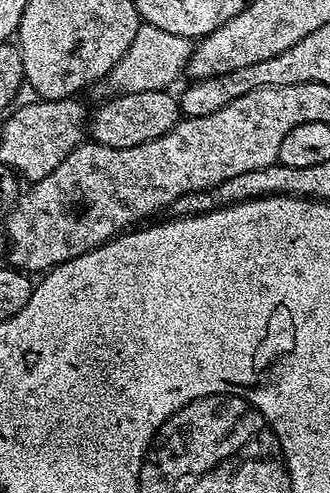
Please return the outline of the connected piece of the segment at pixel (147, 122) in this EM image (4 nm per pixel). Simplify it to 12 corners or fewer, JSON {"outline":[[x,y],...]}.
{"outline":[[172,91],[122,92],[92,109],[103,146],[143,146],[182,119]]}

